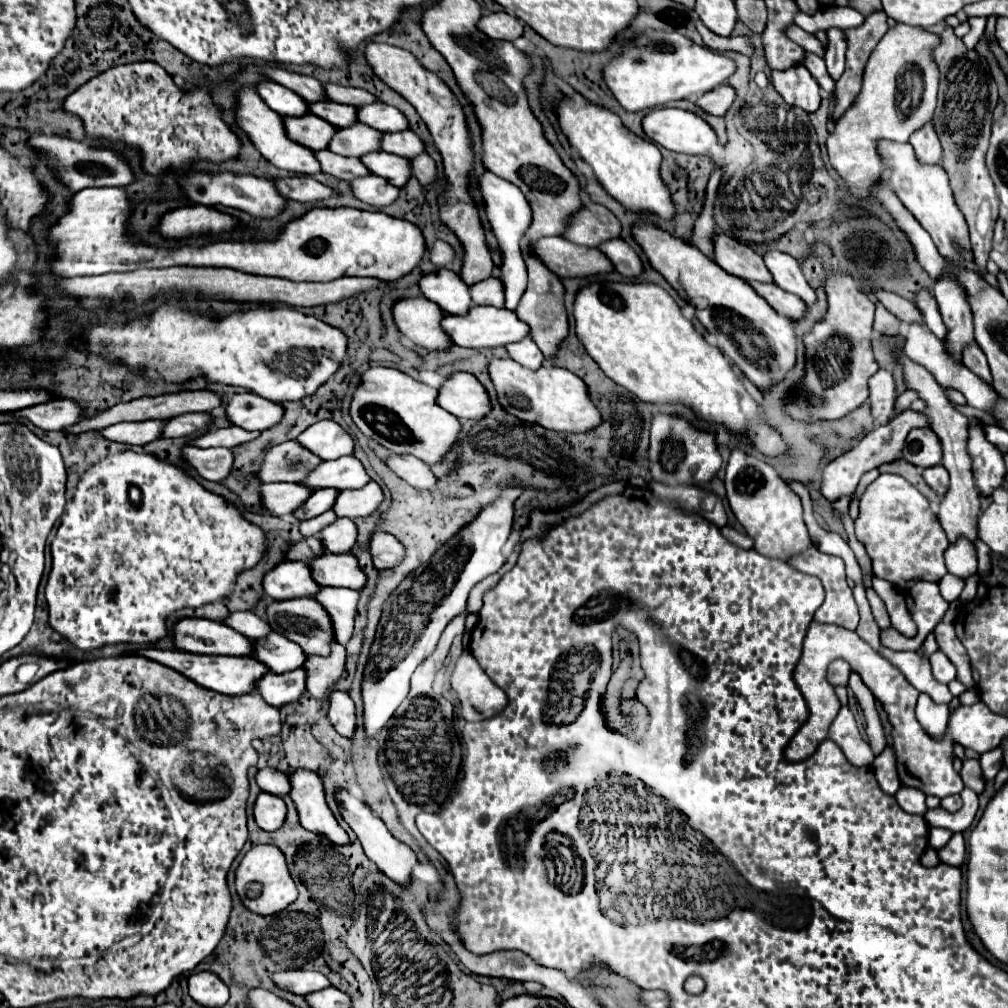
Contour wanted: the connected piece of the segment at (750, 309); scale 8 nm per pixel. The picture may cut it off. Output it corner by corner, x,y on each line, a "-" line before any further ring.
647,220
635,224
633,236
643,246
651,266
669,280
681,298
695,306
699,322
717,338
721,352
731,356
731,364
759,390
771,390
795,368
795,322
777,314
763,296
757,296
757,290
749,282
721,270
713,260
701,254
699,248
669,236

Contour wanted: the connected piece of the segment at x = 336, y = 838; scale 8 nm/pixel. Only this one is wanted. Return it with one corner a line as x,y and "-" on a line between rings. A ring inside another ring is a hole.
295,770
291,776
291,798
299,810
301,826
325,836
333,844
349,844
347,832
337,824
327,800
323,780
311,770

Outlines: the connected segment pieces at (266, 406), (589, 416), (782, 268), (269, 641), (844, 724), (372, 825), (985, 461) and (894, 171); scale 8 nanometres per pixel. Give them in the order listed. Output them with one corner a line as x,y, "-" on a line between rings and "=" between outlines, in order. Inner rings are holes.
253,392
235,394
227,406
227,418
231,424
245,430
267,430
279,424
285,416
285,408
277,402
269,402
=
493,358
489,364
489,374
495,384
499,402
517,418
533,424
541,424
555,432
591,432
601,424
601,410
589,396
587,384
573,372
557,366
541,366
539,370
529,370
511,358
=
769,250
763,258
765,258
765,264
767,264
769,272
773,274
775,284
779,288
783,288
785,292
797,294
809,306
813,306
817,302
815,290
807,284
805,276
793,256
779,252
779,250
=
269,634
265,640
255,640
257,644
257,658
261,658
263,664
269,664
271,672
285,674
293,672
297,668
303,668
307,662
307,654
301,646
293,644
283,634
=
843,706
829,728
829,738
843,750
853,766
871,766
875,754
871,746
861,738
855,718
847,706
=
339,792
339,794
337,794
337,800
339,800
339,804
341,804
341,814
343,814
345,822
347,822
347,824
353,828
353,832
357,834
357,838
359,838
359,842
361,842
365,854
367,854
367,858
373,860
375,866
377,866
387,878
391,878
391,880
397,882
399,886
409,886
409,884
411,884
411,872
413,872
413,868
415,868
417,862
419,862
417,856
415,856
415,852
413,852
407,844
399,842
399,840
387,830
385,822
383,822
379,816
375,816
375,814
371,812
371,808
369,808
367,804
363,804
359,798
355,798
355,796
347,794
347,792
=
969,418
969,440
967,440
967,452
971,456
973,464
973,478
975,486
985,494
993,494
993,490
1001,488
1005,484
1005,464
1003,454
997,446
993,446
985,436
985,426
979,418
=
879,140
877,142
877,152
881,162
887,166
887,180
889,186
893,188
893,192
897,194
897,198
903,202
903,206
917,218
917,222
929,232
929,236
933,238
937,250
941,252
943,258
947,260
957,260
963,262
959,258
959,254
953,248
953,240
957,240
961,246
971,248
969,244
969,230
967,230
967,222
965,216
961,214
961,210
955,204
951,186
949,186
949,176
945,172
945,168
941,164
923,164
913,146
909,142
893,142
893,140

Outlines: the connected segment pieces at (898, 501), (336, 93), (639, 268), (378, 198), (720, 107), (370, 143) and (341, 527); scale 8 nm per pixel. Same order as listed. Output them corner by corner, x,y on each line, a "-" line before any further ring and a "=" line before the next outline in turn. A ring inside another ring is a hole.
879,474
879,478
867,486
867,490
863,492
859,500
859,516
855,520
855,534
857,534
857,540
865,546
873,562
873,574
877,578
889,578
889,582
902,592
911,589
911,586
919,580
939,582
947,574
947,568
943,562
943,550
949,544
947,534
941,528
939,518
929,508
927,498
915,486
911,486
905,478
897,474
=
325,84
325,90
329,92
331,102
349,104
349,106
355,106
355,108
377,102
377,96
373,96
371,92
361,90
361,88
345,88
345,86
339,86
339,84
=
611,240
609,244
605,244
605,248
599,250
605,252
605,256
609,256
609,260
613,262
615,270
627,278
639,278
645,270
637,252
625,240
=
365,176
365,178
353,180
351,186
353,186
353,194
359,200
363,200
375,208
385,208
385,206
393,204
401,194
401,188
395,188
381,176
=
721,84
721,86
717,86
715,90
711,90
711,92
703,94
703,96
699,96
695,102
697,102
703,110
707,110
709,114
725,116
727,110
731,108
735,96
737,96
737,92
735,92
733,86
=
353,124
353,128
337,130
337,136
329,142
329,150
341,156
365,156
369,152
381,150
383,132
369,128
367,124
=
339,518
323,530
323,544
327,552
347,554
357,542
357,526
349,518

